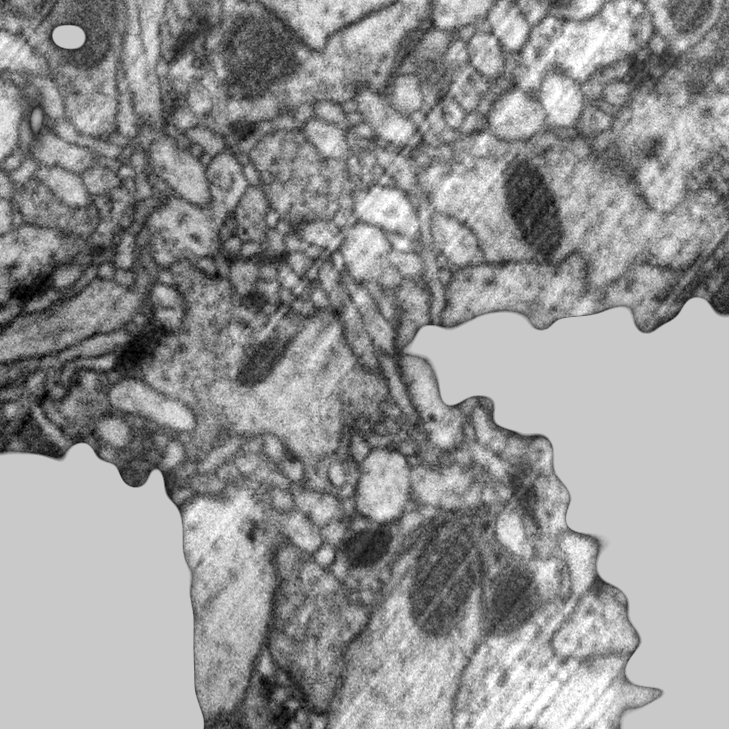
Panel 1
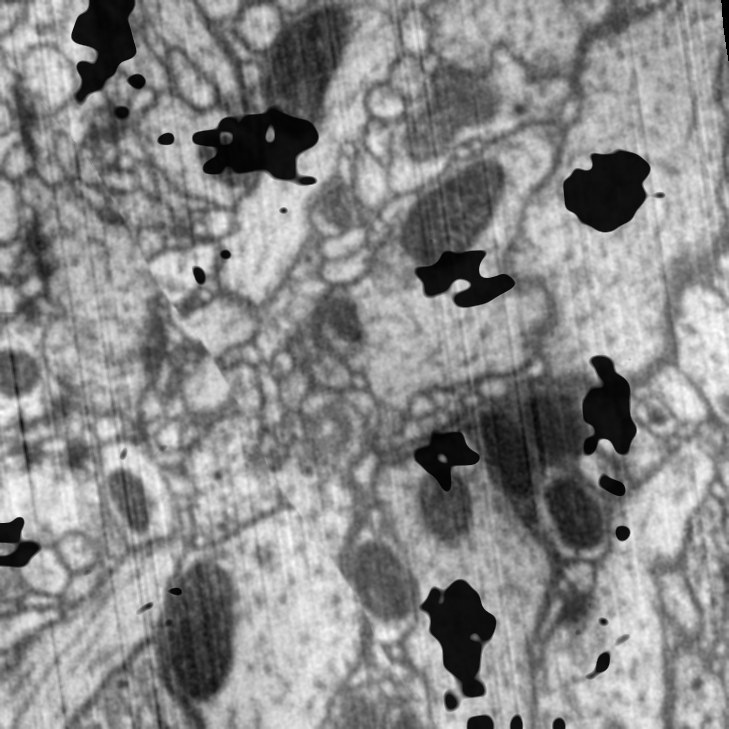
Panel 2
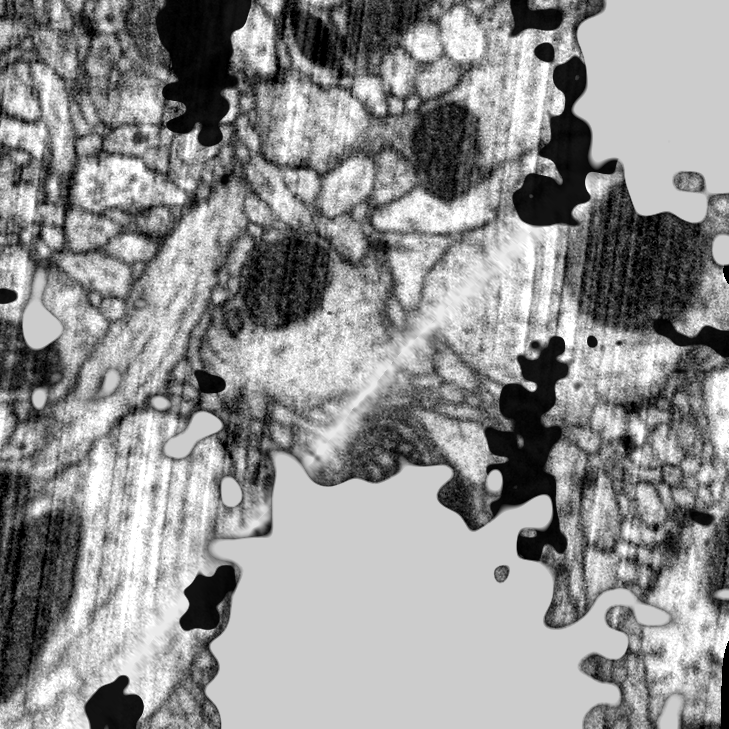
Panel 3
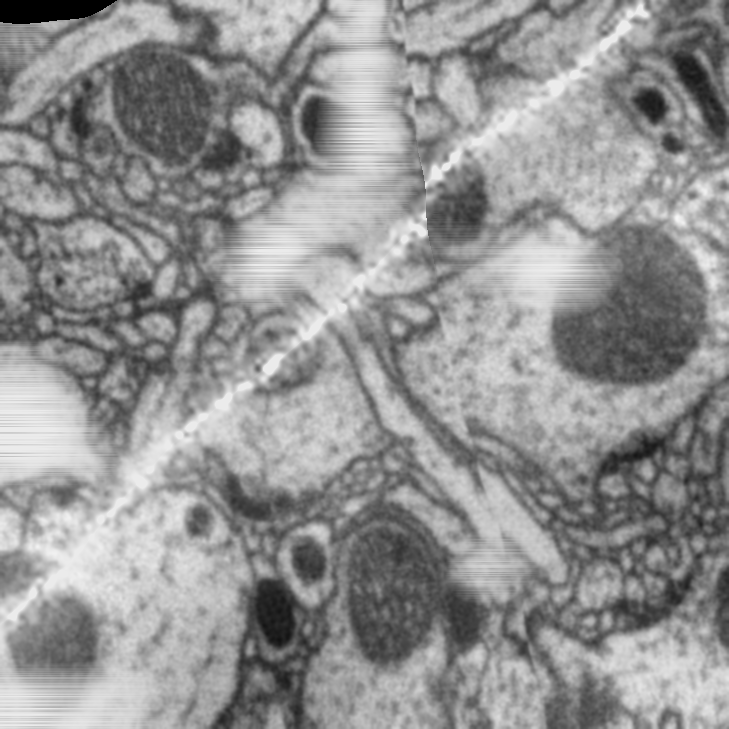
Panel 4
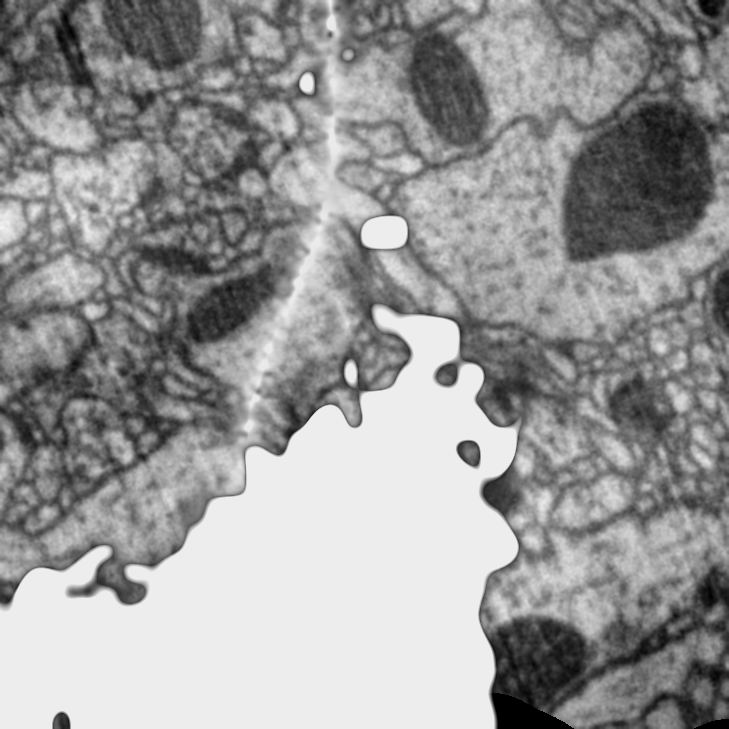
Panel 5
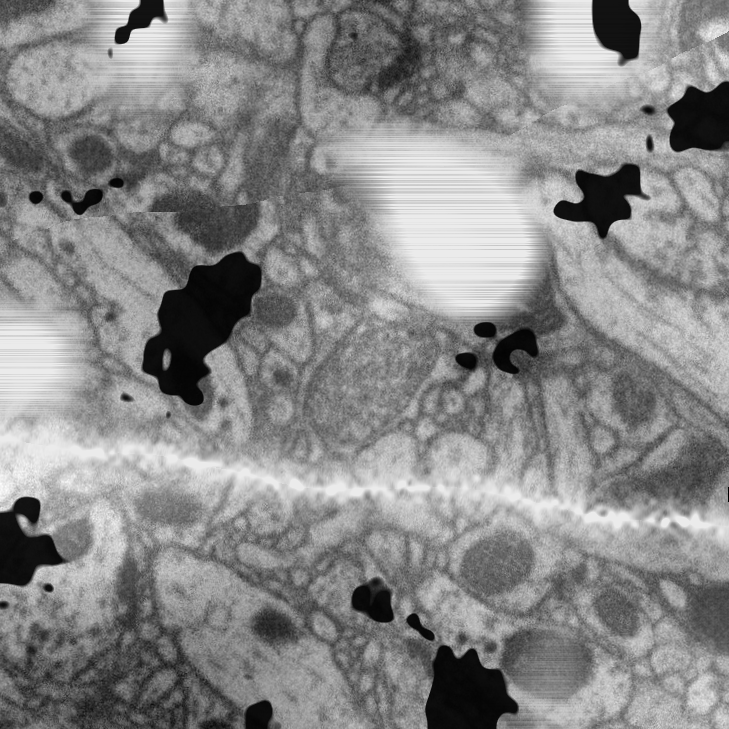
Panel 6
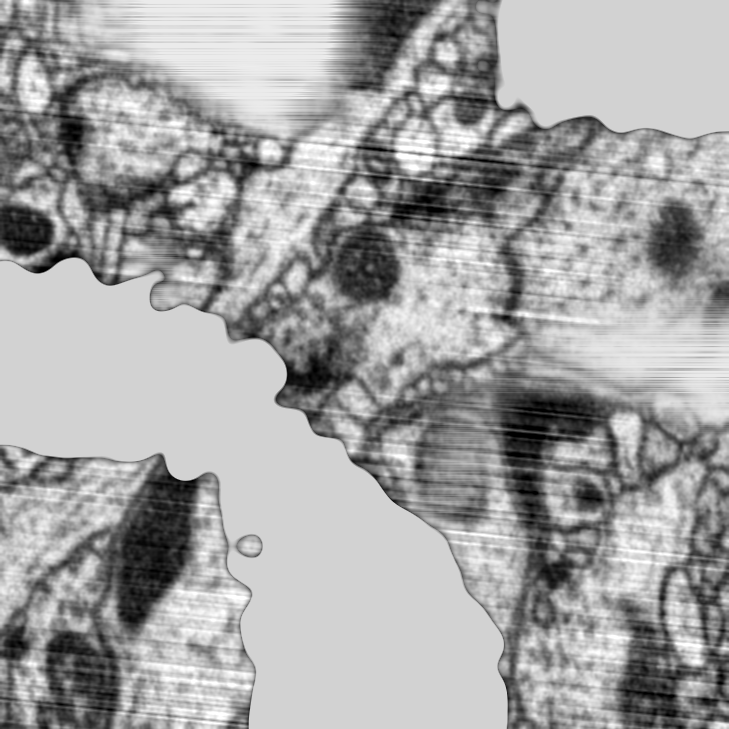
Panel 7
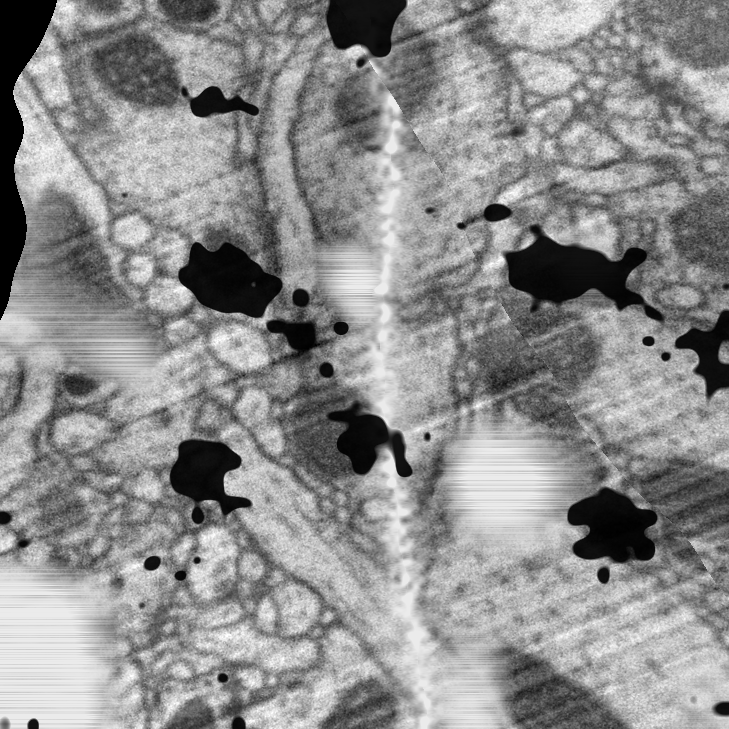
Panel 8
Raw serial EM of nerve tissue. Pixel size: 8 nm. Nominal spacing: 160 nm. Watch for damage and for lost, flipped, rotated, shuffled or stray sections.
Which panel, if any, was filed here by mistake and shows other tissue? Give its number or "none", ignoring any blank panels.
6

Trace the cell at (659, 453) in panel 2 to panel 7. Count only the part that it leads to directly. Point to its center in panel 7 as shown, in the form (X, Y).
(659, 450)

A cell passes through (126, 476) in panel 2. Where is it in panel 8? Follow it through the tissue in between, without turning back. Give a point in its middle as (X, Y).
(242, 643)

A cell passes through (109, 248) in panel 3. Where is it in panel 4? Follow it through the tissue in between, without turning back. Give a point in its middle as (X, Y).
(161, 327)

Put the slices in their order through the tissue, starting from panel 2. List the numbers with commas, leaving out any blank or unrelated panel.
2, 7, 8, 3, 4, 5, 1

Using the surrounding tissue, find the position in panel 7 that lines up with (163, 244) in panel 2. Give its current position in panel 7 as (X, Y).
(208, 166)

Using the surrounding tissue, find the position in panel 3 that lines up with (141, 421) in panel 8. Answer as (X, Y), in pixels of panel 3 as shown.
(274, 85)

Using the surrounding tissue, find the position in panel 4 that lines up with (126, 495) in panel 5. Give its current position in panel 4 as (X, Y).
(89, 566)

